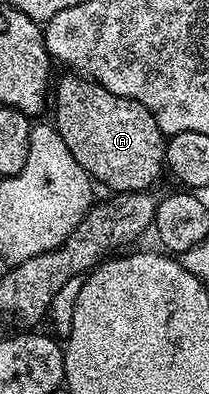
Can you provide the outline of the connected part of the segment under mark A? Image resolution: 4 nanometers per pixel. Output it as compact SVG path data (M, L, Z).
M78 73L63 74L67 75L61 76L60 79L58 76L57 82L53 87L53 107L55 103L55 119L53 118L53 126L57 129L61 141L65 141L69 153L73 153L73 157L77 157L77 165L81 165L81 169L85 169L87 174L91 176L96 184L104 183L109 189L108 192L151 191L152 188L154 188L154 183L157 182L162 175L165 175L165 160L167 158L165 136L163 131L157 125L153 113L149 113L149 109L145 109L145 105L141 105L141 101L130 99L129 97L117 97L117 93L109 93L109 89L105 89L101 84L95 83L91 79L83 78L83 76Z

